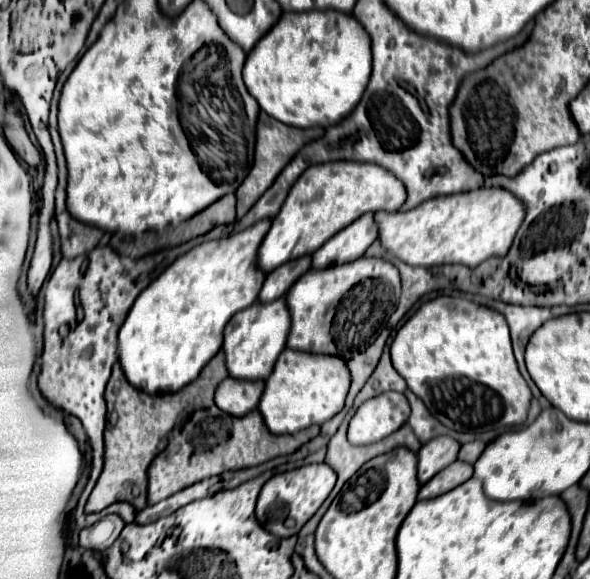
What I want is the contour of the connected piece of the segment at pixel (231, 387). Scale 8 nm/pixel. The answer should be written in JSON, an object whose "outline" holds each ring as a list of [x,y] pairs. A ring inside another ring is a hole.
{"outline":[[[227,377],[215,389],[215,405],[225,413],[241,417],[259,405],[263,387],[263,381],[241,381]]]}

